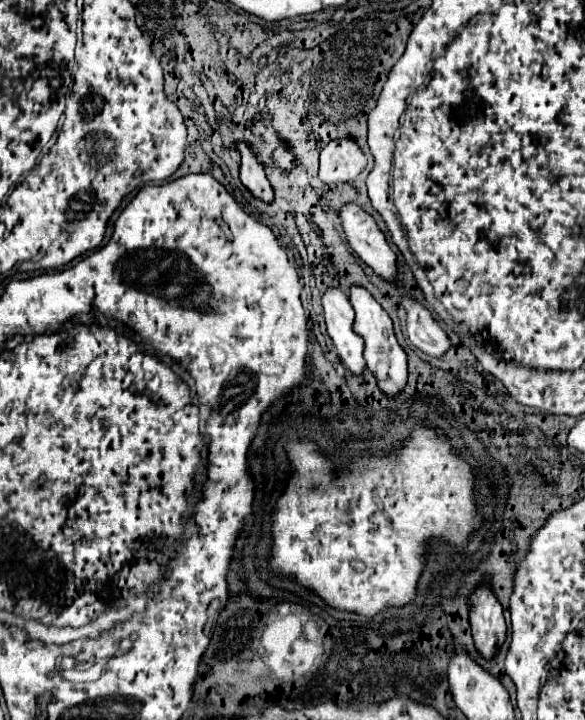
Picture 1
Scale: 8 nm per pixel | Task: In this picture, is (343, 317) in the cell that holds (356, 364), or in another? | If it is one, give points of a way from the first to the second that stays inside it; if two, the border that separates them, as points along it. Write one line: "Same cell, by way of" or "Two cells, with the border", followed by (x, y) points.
Same cell, by way of (352, 341)

